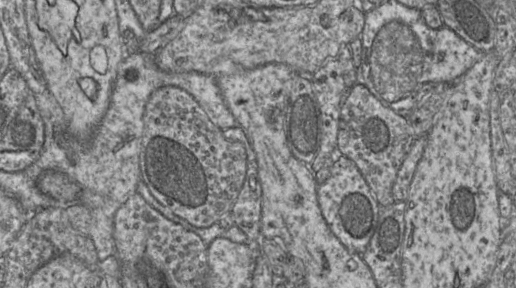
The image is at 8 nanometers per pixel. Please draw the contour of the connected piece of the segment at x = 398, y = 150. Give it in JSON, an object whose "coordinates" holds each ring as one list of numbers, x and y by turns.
{"coordinates":[[356,83,342,96,336,152,356,164,381,207,395,202,392,187,415,139,406,117,383,105,363,84]]}

